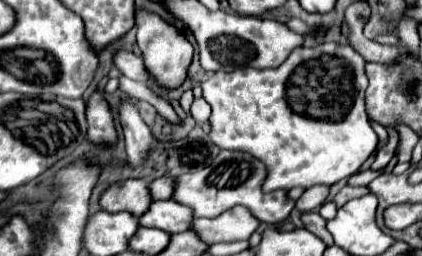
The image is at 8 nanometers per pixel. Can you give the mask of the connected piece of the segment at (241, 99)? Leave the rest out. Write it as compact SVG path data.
M322 42L316 46L294 48L292 54L278 68L256 70L238 68L234 72L214 72L200 86L204 90L204 100L212 106L210 116L210 138L220 150L242 150L258 158L268 174L264 180L264 190L290 190L290 188L312 188L316 184L332 186L342 178L358 172L360 164L370 156L378 144L378 136L368 124L368 114L364 108L366 72L364 58L350 44Z

